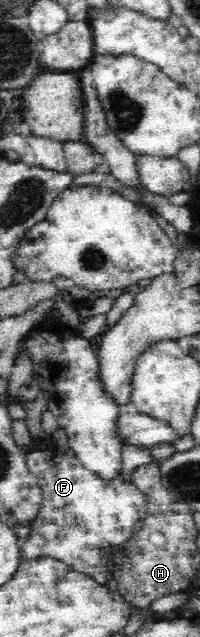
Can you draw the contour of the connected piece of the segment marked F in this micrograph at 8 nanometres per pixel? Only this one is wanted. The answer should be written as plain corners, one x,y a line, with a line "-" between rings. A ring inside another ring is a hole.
50,434
42,440
31,437
30,444
24,445
21,451
28,471
40,483
42,500
31,520
30,534
18,539
20,558
52,553
75,571
86,572
100,583
112,580
112,546
130,540
143,528
147,514
146,498
133,476
126,478
121,466
116,476
101,478
78,459
72,447
60,447

